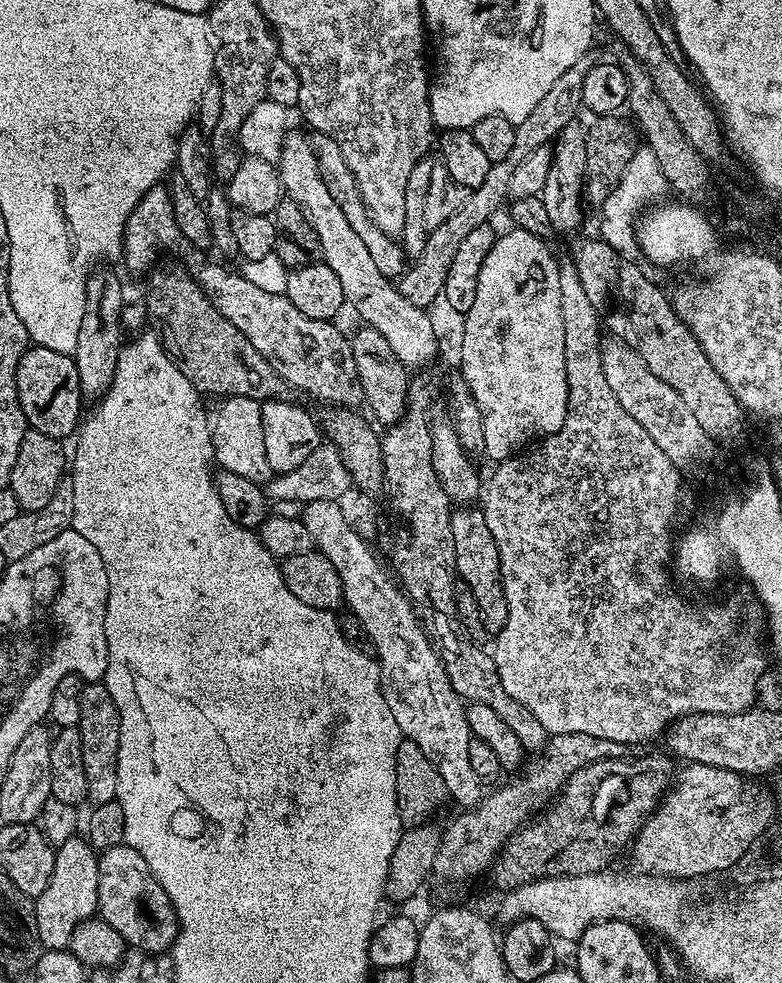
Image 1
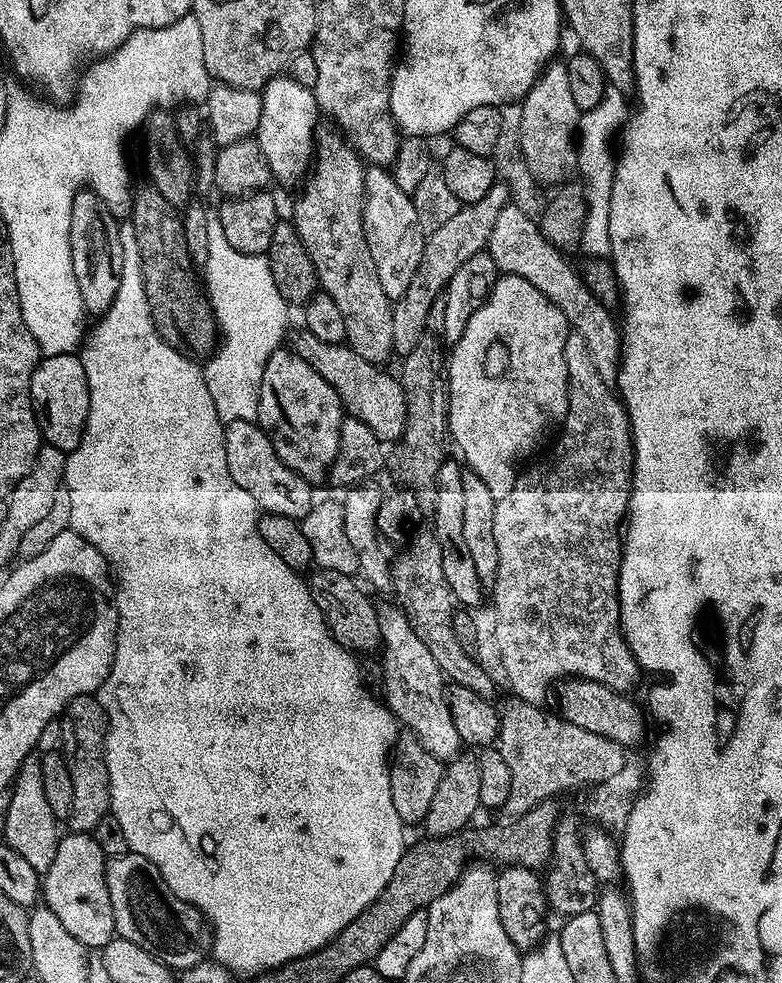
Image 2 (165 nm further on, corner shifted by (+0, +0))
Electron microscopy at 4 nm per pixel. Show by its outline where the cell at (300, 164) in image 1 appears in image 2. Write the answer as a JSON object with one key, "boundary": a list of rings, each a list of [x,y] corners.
{"boundary":[[[281,74],[275,76],[275,78],[262,89],[260,92],[260,102],[262,112],[258,118],[258,126],[256,127],[254,138],[258,142],[262,154],[266,154],[266,162],[272,171],[272,180],[276,182],[281,180],[284,184],[292,184],[295,180],[296,183],[303,181],[314,159],[314,139],[318,131],[318,123],[316,124],[318,109],[316,107],[315,91],[300,85],[298,81],[292,79],[291,75]]]}

